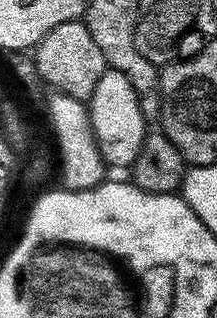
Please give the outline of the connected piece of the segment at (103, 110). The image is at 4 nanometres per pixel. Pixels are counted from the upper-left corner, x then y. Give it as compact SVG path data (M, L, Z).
M106 69L104 76L100 76L100 84L96 84L96 92L92 92L88 100L88 109L94 137L99 141L98 147L102 153L102 161L110 168L132 167L145 142L148 123L142 114L138 94L132 88L132 84L128 84L128 76Z

